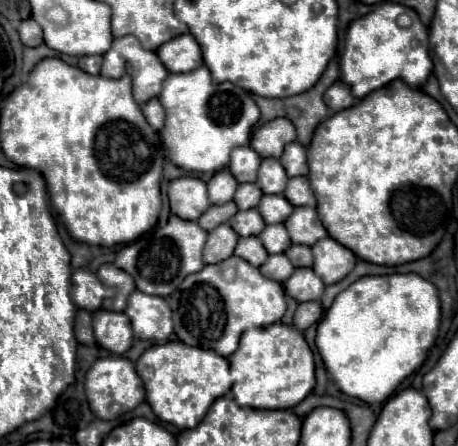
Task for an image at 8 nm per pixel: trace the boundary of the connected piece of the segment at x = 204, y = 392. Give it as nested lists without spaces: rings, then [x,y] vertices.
[[[167,341],[163,345],[149,347],[139,357],[135,367],[145,383],[147,403],[155,415],[165,423],[177,425],[179,429],[199,425],[211,403],[231,389],[229,361],[215,351],[191,347],[183,341]]]

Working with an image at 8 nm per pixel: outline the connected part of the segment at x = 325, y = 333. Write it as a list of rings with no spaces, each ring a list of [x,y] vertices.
[[[417,273],[365,275],[341,291],[317,327],[317,349],[335,385],[367,403],[385,401],[427,357],[441,321],[437,287]]]

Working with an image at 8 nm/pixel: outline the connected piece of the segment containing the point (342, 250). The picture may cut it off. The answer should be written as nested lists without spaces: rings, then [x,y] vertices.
[[[319,239],[313,247],[313,271],[323,279],[325,285],[341,281],[357,263],[357,257],[351,249],[335,243],[335,239]]]

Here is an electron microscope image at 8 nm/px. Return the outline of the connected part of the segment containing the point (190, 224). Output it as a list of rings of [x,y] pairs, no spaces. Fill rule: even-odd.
[[[171,215],[167,225],[157,227],[149,239],[141,239],[125,245],[119,251],[115,265],[123,267],[123,271],[127,271],[135,279],[139,291],[167,297],[171,295],[171,291],[175,291],[175,287],[179,287],[179,283],[187,275],[201,271],[205,267],[201,259],[205,239],[207,239],[207,231],[203,231],[195,221],[185,221],[177,215]]]

